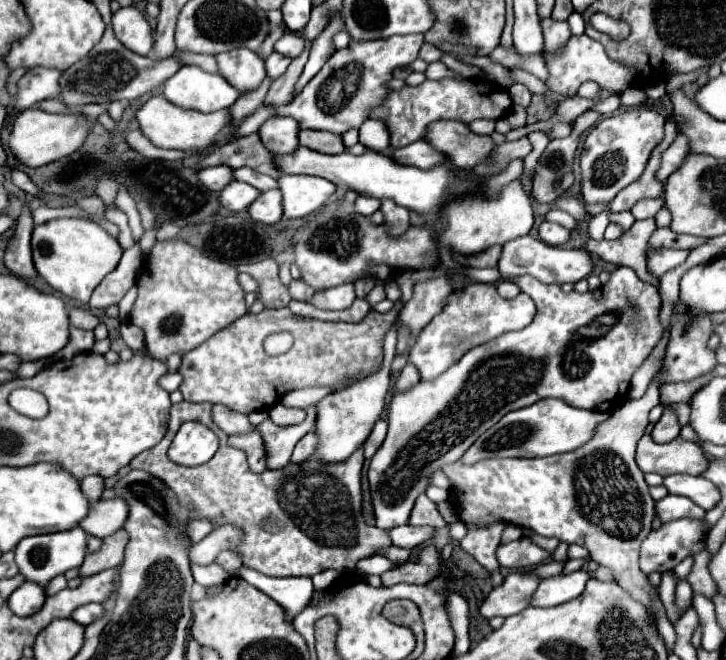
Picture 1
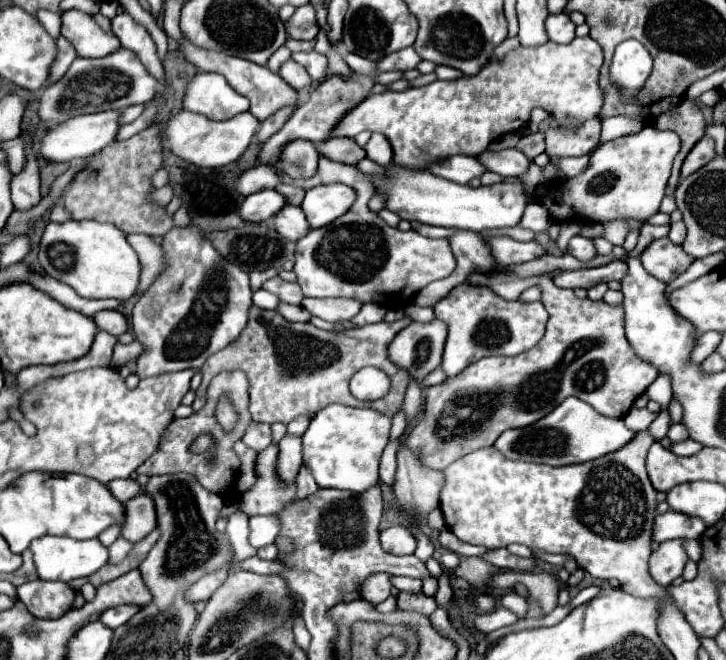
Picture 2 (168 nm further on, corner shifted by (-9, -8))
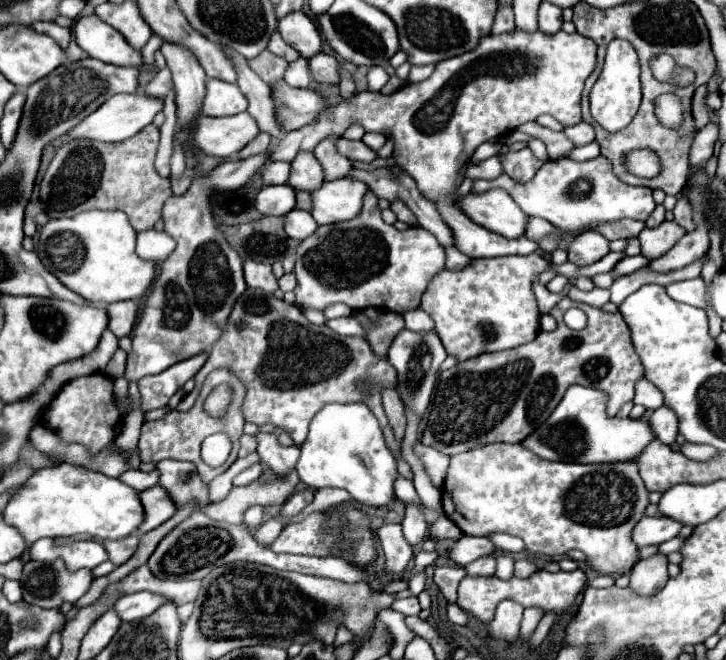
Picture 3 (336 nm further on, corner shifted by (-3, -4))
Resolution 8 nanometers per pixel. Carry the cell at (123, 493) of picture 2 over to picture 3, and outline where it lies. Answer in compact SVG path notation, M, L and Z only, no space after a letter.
M127 470L127 472L121 476L121 480L123 480L125 484L129 484L131 488L143 492L143 490L147 490L147 488L151 488L151 486L155 486L155 484L159 482L159 474L157 474L155 470L151 470L151 472Z

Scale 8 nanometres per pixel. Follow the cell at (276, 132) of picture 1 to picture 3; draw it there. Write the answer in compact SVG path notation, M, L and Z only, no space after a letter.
M299 152L297 158L291 162L289 186L311 194L315 192L315 188L321 188L323 182L325 182L325 174L317 158L311 152Z

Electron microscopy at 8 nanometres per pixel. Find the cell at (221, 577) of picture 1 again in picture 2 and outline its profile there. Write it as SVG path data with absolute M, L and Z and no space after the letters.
M242 511L233 513L227 520L226 534L239 563L256 555L257 550L249 544L249 517Z

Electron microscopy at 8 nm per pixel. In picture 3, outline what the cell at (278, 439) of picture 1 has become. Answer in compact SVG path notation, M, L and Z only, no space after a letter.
M253 452L247 458L239 458L229 470L225 470L221 476L217 476L211 484L209 484L209 500L211 502L221 502L225 496L229 496L231 488L233 488L233 478L243 472L245 468L249 468L251 464L259 462L259 456Z

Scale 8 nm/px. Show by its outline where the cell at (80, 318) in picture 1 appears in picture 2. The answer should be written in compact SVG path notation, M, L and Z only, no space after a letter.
M101 310L93 316L95 324L99 330L105 330L105 332L111 332L113 336L119 336L127 330L127 320L123 314L119 314L117 310Z

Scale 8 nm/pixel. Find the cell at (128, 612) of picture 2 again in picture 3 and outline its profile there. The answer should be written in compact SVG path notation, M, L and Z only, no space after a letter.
M135 592L119 598L113 610L121 616L121 620L133 622L153 614L157 608L161 608L161 604L167 604L167 602L171 602L167 596L157 596L153 592Z

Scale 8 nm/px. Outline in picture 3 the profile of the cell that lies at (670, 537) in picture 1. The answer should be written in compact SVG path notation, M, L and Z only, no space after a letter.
M655 554L647 560L639 560L631 574L629 574L631 582L629 588L641 596L653 596L657 594L669 580L667 574L667 556Z

